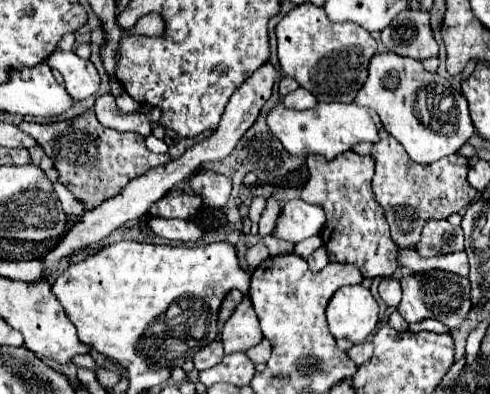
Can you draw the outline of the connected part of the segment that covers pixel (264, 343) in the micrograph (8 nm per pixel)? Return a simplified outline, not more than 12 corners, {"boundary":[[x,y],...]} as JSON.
{"boundary":[[261,340],[247,350],[247,356],[259,364],[271,354],[269,340]]}

